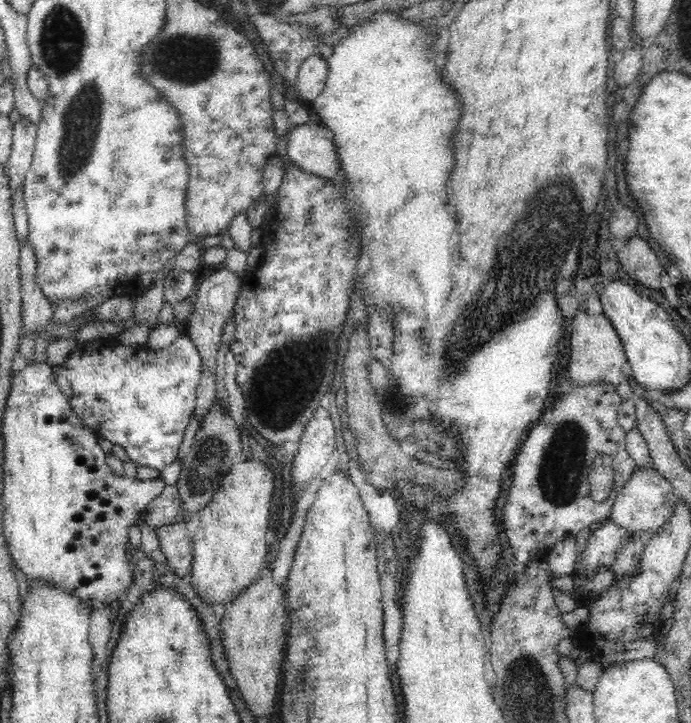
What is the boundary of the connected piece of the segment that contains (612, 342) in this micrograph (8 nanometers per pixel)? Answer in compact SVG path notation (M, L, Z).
M580 308L572 322L572 336L570 336L570 380L574 385L587 385L590 381L608 382L617 386L625 377L622 364L627 361L624 345L618 336L615 325L604 313L592 316L587 310Z

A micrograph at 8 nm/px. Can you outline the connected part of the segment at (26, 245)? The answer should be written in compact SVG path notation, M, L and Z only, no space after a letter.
M27 238L19 245L23 330L26 333L28 331L35 333L41 331L46 323L53 318L53 306L46 299L46 295L44 295L44 291L36 279L38 261L36 261L32 243Z

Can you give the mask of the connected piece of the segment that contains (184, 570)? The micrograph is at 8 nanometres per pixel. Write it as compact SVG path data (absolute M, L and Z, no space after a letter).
M184 513L174 517L172 522L166 522L154 531L160 541L160 548L166 557L168 565L174 571L174 575L183 577L191 572L194 560L193 525L188 524Z

